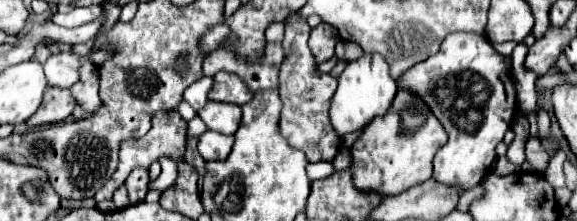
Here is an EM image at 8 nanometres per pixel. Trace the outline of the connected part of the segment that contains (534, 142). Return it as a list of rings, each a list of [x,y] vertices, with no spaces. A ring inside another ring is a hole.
[[[527,137],[527,143],[525,143],[525,155],[527,155],[527,161],[529,161],[539,173],[543,173],[543,171],[547,169],[549,153],[545,151],[543,143],[541,143],[537,137]]]

